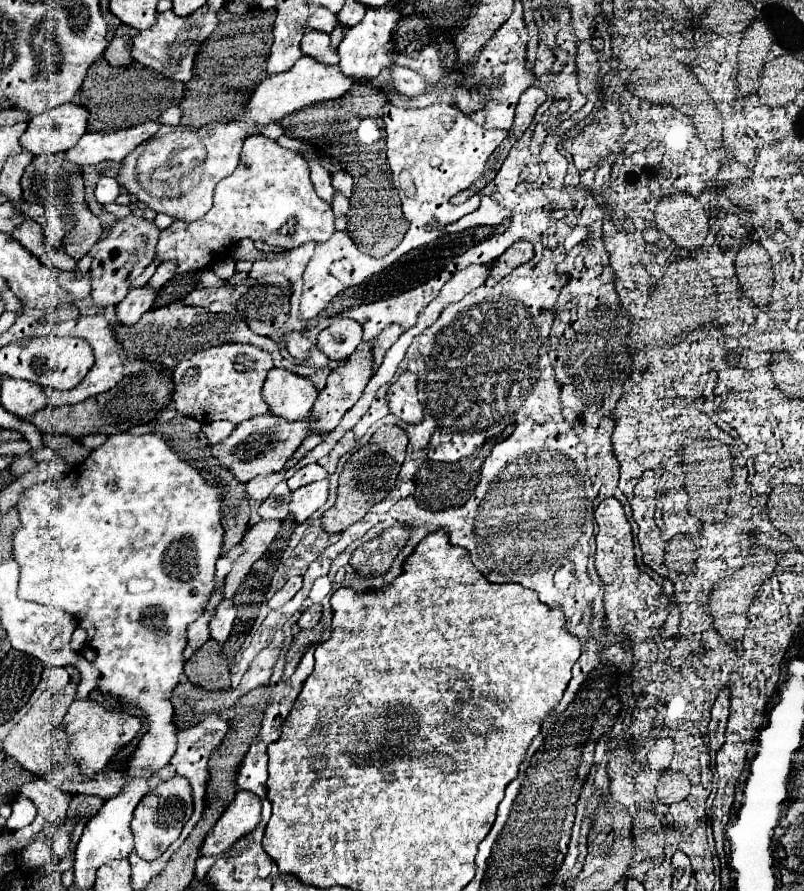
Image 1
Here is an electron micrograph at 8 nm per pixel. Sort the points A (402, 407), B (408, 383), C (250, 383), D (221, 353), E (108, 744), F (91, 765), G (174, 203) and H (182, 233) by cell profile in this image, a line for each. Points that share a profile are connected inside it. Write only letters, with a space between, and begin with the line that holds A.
A B
C D
E F
G
H

